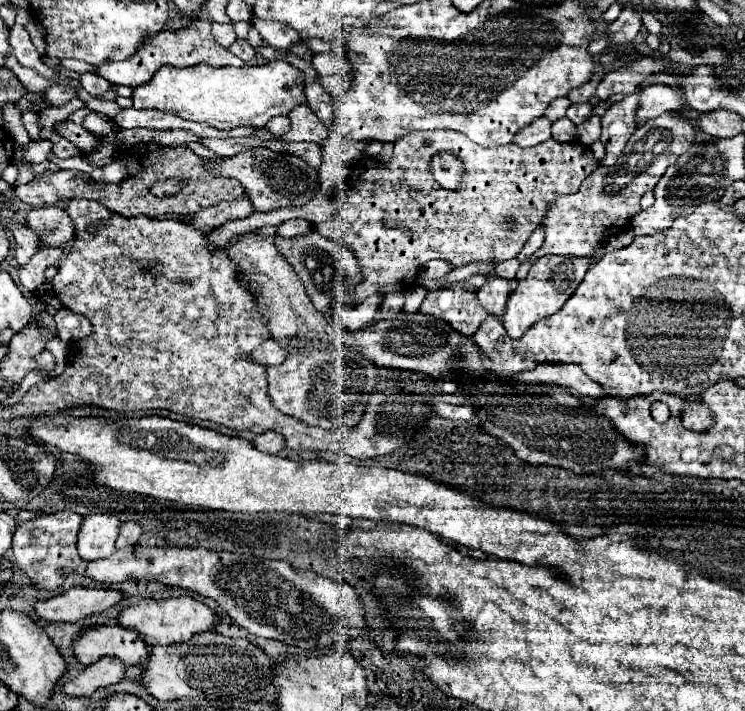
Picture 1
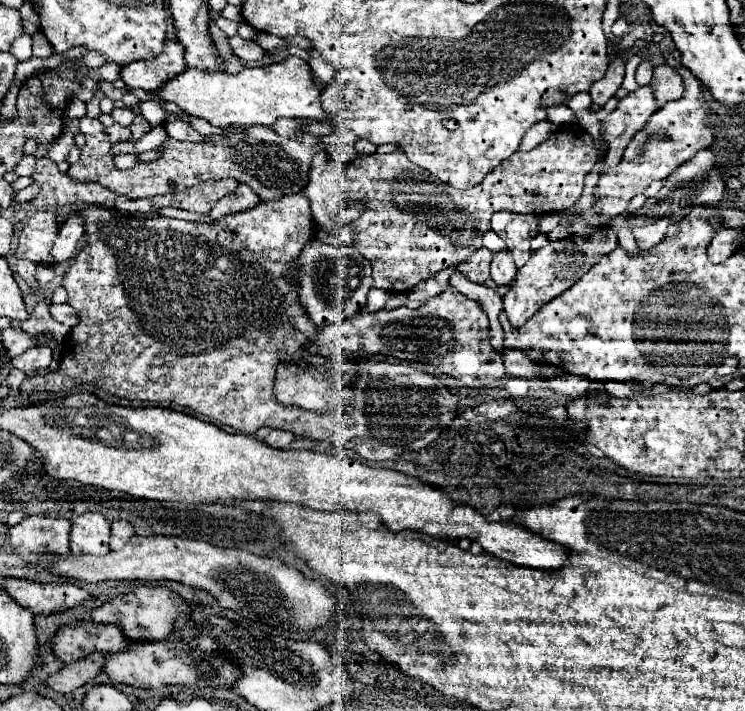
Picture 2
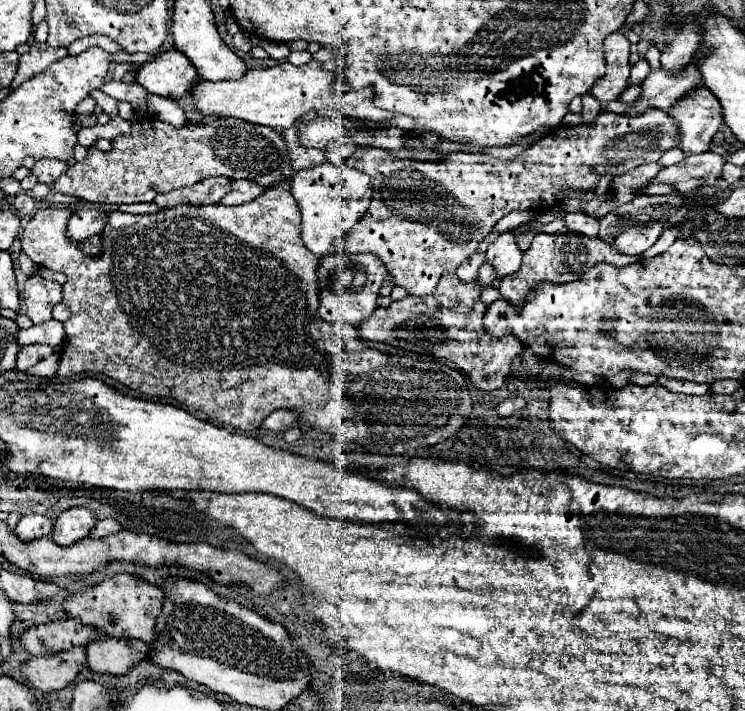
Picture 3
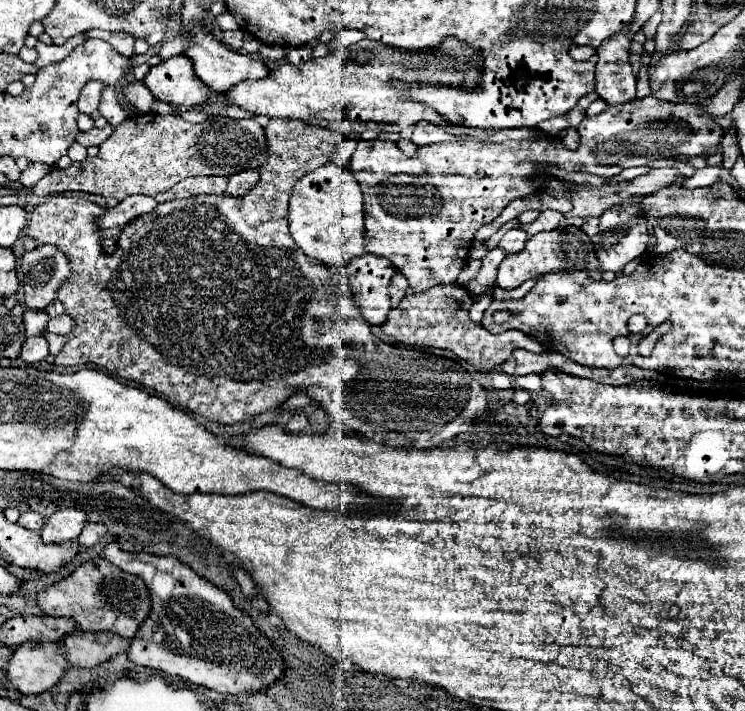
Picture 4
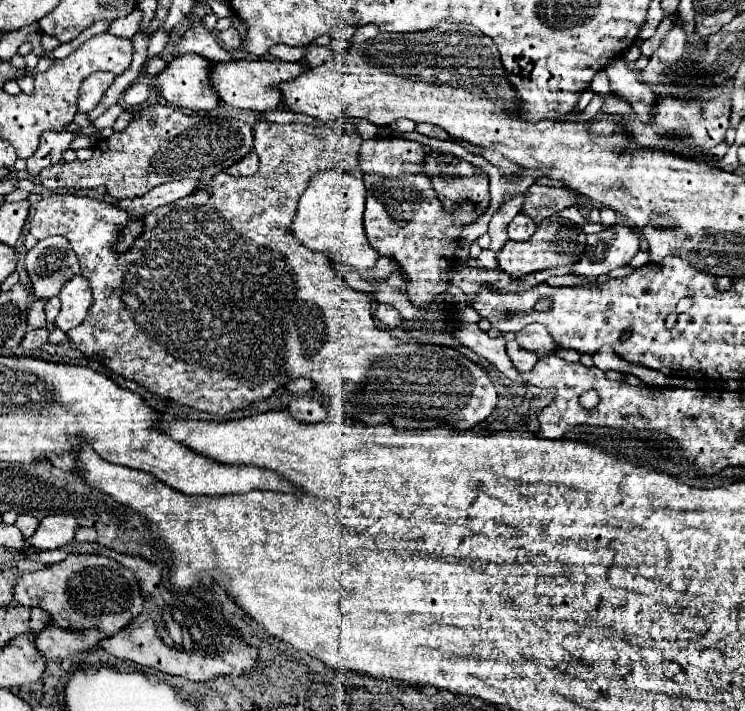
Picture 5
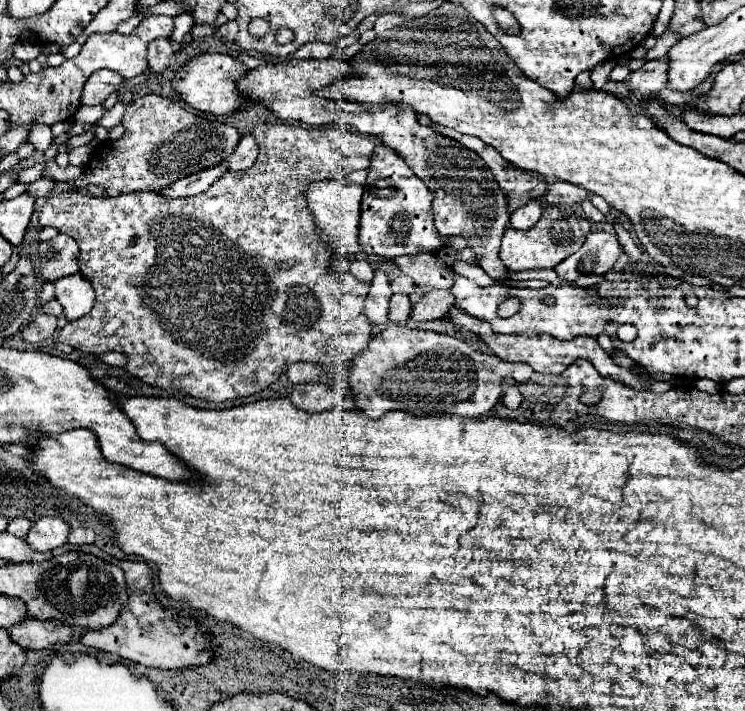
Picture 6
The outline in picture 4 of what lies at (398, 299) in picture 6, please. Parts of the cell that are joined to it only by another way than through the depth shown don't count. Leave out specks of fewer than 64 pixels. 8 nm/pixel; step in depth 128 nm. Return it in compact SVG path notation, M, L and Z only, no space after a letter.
M372 254L352 258L352 262L340 272L348 280L350 294L360 306L362 318L372 326L382 324L392 308L388 286L394 272L396 270L388 264L388 260Z

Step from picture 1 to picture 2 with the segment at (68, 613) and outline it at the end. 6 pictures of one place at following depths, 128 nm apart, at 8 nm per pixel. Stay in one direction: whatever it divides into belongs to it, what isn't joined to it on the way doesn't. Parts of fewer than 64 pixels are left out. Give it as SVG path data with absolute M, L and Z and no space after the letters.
M18 578L4 580L6 592L34 614L54 614L90 602L94 596L76 584L38 584Z

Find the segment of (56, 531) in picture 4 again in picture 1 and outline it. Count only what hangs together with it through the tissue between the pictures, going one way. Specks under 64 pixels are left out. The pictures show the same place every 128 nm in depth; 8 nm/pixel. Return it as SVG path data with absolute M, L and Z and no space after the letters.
M110 514L86 516L78 534L78 552L82 560L102 560L114 552L114 542L122 522Z

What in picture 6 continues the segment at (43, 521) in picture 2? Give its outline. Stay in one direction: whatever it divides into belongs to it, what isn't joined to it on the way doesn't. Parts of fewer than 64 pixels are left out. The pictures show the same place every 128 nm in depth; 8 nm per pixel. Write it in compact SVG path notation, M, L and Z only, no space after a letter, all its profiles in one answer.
M18 516L18 518L10 520L10 524L8 524L8 530L6 530L6 532L10 532L10 534L12 534L12 536L16 536L16 538L26 538L26 534L28 534L30 526L32 526L32 522L30 522L28 518Z

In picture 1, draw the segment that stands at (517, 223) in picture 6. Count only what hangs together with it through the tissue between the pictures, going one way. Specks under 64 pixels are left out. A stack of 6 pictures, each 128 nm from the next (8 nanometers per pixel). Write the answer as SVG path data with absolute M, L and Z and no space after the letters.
M492 278L478 290L480 306L494 316L502 316L508 300L508 280L506 278Z

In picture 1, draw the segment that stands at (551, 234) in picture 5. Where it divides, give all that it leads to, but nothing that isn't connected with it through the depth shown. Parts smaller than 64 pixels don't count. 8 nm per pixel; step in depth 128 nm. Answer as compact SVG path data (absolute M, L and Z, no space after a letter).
M524 278L506 304L502 324L510 338L520 338L534 322L558 312L572 294L556 290L548 280Z

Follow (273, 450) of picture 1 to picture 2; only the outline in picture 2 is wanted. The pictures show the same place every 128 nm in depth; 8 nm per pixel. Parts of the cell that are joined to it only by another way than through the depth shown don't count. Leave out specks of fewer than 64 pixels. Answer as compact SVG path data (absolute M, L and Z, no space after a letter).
M272 430L272 432L270 432L266 438L264 438L264 442L266 442L268 446L272 446L272 448L278 448L278 450L284 450L284 448L288 448L292 440L294 440L292 432L284 432L284 430Z

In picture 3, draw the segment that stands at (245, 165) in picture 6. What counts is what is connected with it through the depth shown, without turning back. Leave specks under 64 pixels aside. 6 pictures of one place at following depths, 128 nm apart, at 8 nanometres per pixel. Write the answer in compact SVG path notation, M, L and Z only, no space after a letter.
M234 180L232 182L232 190L220 200L220 204L224 206L238 206L238 204L246 204L254 198L258 198L264 192L264 188L260 188L256 182L252 180Z

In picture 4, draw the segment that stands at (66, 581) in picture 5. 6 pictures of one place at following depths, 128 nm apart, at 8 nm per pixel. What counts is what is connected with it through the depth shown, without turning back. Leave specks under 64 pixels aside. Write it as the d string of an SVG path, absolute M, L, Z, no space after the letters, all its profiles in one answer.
M98 558L96 562L78 566L66 580L38 594L38 608L42 608L48 616L68 616L76 620L82 630L110 630L124 638L134 638L138 628L150 616L152 600L144 580L120 570L104 558Z

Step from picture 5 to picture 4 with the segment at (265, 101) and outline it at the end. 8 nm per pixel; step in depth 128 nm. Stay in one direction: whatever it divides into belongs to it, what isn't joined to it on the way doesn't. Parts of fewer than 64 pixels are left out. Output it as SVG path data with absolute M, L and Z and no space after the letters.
M192 26L188 30L188 34L190 34L190 40L188 40L188 48L184 50L184 56L188 56L192 60L194 70L196 70L196 76L212 92L218 92L218 94L220 92L226 92L236 82L252 80L252 78L262 78L262 76L266 76L270 72L264 62L254 60L252 56L244 56L240 52L234 52L228 46L224 46L222 42L218 42L206 26Z

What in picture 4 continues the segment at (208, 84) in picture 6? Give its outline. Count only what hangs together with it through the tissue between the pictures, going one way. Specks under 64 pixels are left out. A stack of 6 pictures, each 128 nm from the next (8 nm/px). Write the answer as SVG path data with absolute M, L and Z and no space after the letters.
M184 54L152 66L144 84L158 100L172 106L196 106L212 96L210 88L198 80L192 62Z

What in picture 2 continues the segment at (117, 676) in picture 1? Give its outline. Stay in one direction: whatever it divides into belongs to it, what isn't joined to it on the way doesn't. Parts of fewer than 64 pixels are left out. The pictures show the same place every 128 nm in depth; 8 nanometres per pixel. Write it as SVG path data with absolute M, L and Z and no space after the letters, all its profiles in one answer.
M94 652L92 656L86 656L76 664L66 664L58 674L50 676L48 686L60 694L70 694L76 688L90 684L98 674L102 674L104 662L106 662L106 654Z

